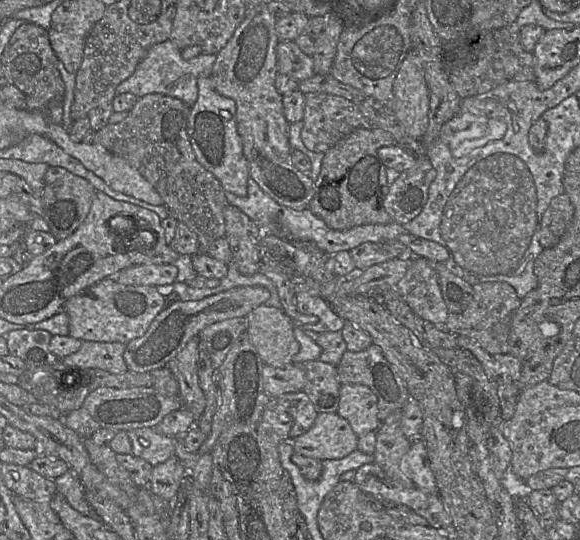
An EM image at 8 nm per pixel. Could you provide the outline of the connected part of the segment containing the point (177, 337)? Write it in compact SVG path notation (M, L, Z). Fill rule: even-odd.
M241 286L201 300L175 302L155 317L143 336L131 340L126 345L124 360L128 371L146 373L166 367L205 327L226 319L246 317L269 298L270 292L263 286Z

